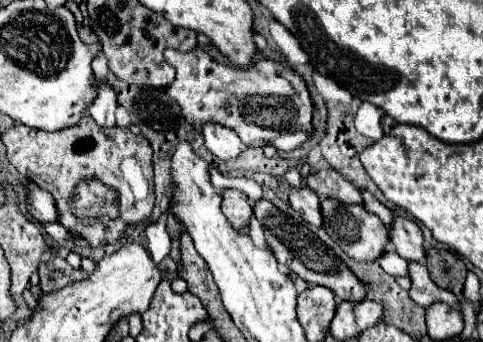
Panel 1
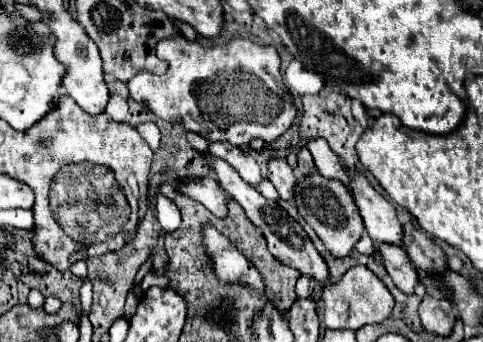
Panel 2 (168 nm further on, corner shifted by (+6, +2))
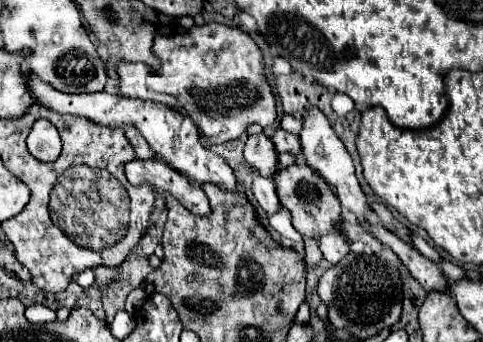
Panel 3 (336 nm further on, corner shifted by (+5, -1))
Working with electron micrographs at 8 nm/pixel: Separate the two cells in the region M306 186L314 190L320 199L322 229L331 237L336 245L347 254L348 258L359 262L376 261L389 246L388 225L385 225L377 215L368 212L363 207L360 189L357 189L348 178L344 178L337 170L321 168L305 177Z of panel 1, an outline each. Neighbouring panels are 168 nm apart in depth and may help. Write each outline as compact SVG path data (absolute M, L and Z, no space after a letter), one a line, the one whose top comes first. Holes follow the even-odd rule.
M332 167L309 173L305 177L305 184L317 193L319 199L335 198L340 203L363 205L360 189Z
M324 198L320 199L320 209L323 217L322 229L325 229L326 234L339 245L348 258L368 263L376 261L389 246L389 226L377 215L368 212L362 204L345 204L335 198Z

